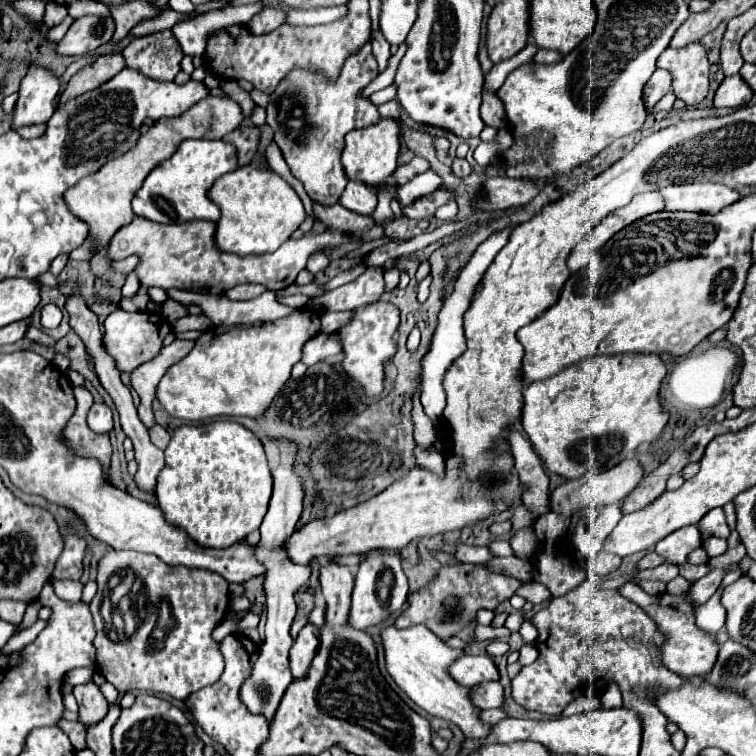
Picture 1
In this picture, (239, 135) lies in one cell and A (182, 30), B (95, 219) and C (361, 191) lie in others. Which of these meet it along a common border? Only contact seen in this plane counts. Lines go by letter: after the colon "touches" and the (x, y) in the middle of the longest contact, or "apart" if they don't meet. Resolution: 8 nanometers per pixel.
A: apart
B: touches (231, 131)
C: apart

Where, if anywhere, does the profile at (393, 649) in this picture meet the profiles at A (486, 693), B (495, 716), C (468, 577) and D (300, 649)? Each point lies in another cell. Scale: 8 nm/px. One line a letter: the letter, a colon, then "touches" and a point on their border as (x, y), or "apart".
A: touches (471, 700)
B: touches (481, 720)
C: touches (429, 629)
D: apart

